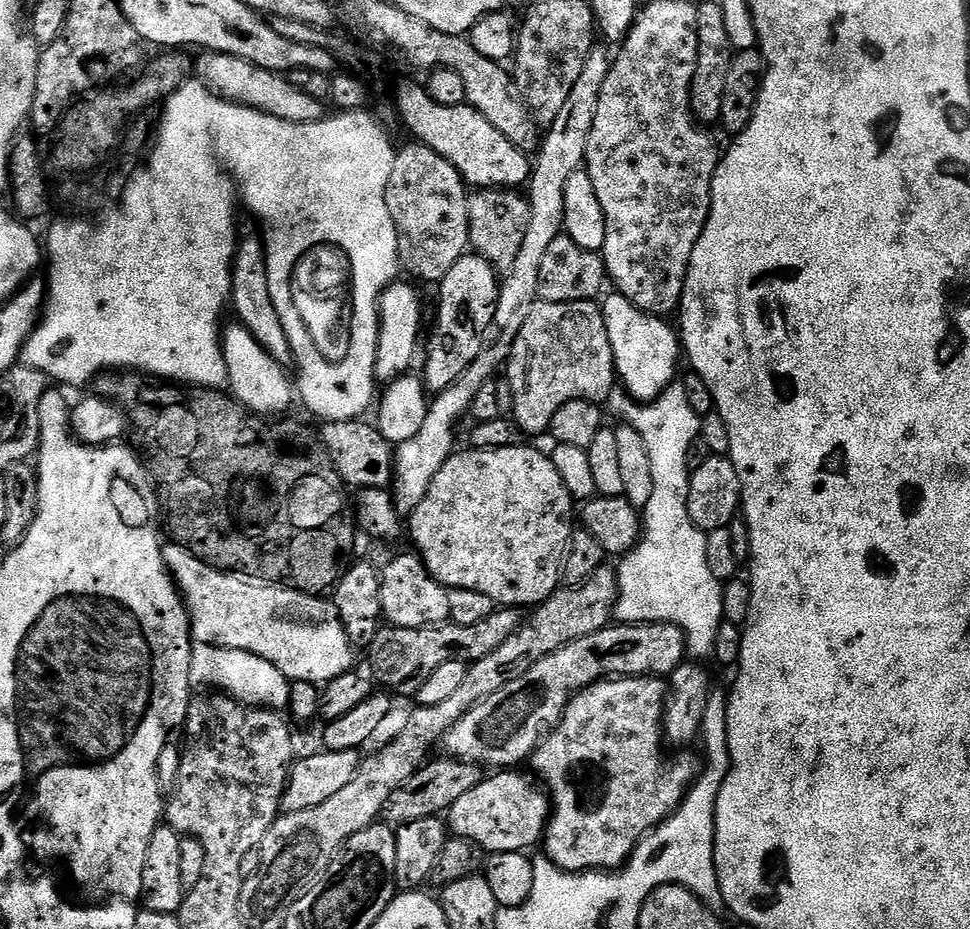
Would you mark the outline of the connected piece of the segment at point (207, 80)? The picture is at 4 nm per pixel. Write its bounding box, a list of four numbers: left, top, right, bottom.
[194,51,325,124]

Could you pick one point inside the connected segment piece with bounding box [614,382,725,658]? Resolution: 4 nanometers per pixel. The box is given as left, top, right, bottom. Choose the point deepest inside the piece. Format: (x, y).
(665, 579)

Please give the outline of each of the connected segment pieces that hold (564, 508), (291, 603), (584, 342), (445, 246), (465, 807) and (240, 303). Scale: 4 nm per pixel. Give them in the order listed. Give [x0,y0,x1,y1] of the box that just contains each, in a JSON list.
[[411,443,574,610],[163,542,356,686],[506,300,618,436],[386,142,470,282],[446,770,550,853],[231,235,294,361]]

